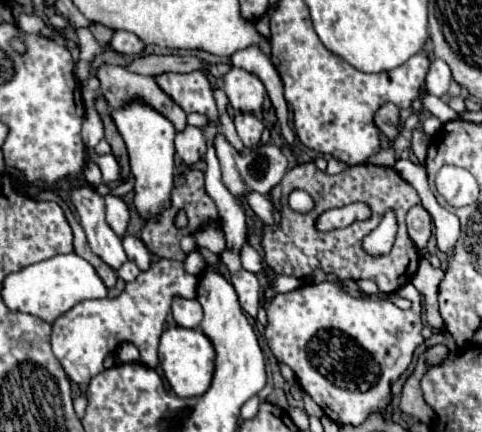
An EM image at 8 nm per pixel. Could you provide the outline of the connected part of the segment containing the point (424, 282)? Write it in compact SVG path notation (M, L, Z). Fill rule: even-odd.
M421 259L419 269L411 281L415 285L415 289L423 295L425 315L427 315L427 323L431 327L443 327L443 319L439 315L439 305L437 305L437 285L443 279L443 275L445 275L443 269L435 269L425 259Z

